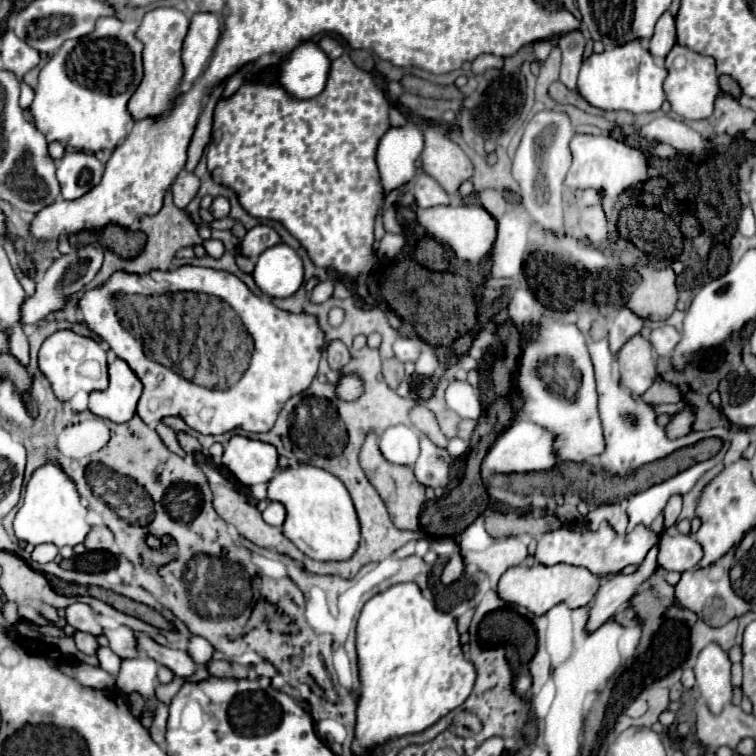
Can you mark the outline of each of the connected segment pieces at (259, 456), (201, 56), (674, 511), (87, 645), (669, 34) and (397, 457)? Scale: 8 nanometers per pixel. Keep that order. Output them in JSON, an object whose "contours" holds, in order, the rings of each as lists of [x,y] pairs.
{"contours":[[[[232,436],[224,448],[222,464],[246,486],[258,482],[270,482],[278,468],[278,454],[272,444]]],[[[198,12],[190,18],[190,28],[182,48],[182,64],[184,64],[184,82],[196,80],[220,40],[222,18],[214,12]]],[[[672,496],[672,500],[668,500],[666,508],[664,508],[664,528],[670,528],[676,524],[678,516],[682,510],[682,498],[680,496]]],[[[76,632],[74,636],[74,642],[76,642],[76,648],[88,656],[96,654],[96,650],[100,648],[98,646],[98,640],[92,636],[92,634],[86,634],[86,632]]],[[[664,12],[658,22],[656,22],[656,28],[652,38],[650,38],[650,44],[648,44],[648,50],[652,52],[652,56],[656,56],[658,60],[666,58],[666,54],[670,52],[670,48],[676,44],[676,26],[674,26],[674,18],[670,12]]],[[[392,426],[380,436],[380,452],[392,464],[414,466],[418,460],[418,432],[410,426]]]]}

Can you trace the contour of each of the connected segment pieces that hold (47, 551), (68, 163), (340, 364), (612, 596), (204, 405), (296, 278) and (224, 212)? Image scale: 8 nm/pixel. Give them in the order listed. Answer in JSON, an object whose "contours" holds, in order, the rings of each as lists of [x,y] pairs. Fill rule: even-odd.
{"contours":[[[[38,544],[32,550],[32,560],[44,564],[44,562],[52,562],[58,556],[58,548],[54,544]]],[[[66,152],[56,162],[60,194],[66,200],[76,200],[92,190],[104,172],[104,164],[88,152]]],[[[332,340],[328,344],[328,358],[330,358],[334,370],[342,370],[346,366],[346,362],[350,360],[350,354],[348,354],[348,348],[340,340]]],[[[654,544],[648,550],[646,558],[638,564],[636,572],[632,572],[628,576],[614,574],[598,588],[598,594],[596,594],[594,602],[590,604],[588,628],[598,628],[600,624],[604,624],[604,620],[612,618],[620,608],[626,606],[626,602],[638,592],[638,588],[656,572],[658,550],[660,550],[660,544]]],[[[184,266],[175,271],[155,270],[144,276],[132,276],[128,272],[112,274],[110,282],[96,290],[88,290],[78,302],[84,322],[92,332],[96,332],[102,340],[108,342],[110,350],[128,362],[132,372],[142,382],[144,390],[138,402],[138,416],[148,424],[154,426],[158,420],[166,416],[180,416],[190,428],[198,430],[200,434],[224,434],[234,428],[242,428],[246,432],[268,432],[276,422],[282,406],[296,394],[304,392],[318,370],[318,362],[324,350],[324,330],[318,326],[318,318],[306,312],[292,314],[286,310],[276,308],[266,298],[260,298],[250,292],[250,288],[236,278],[234,274],[210,268],[196,268]],[[166,292],[204,292],[220,296],[228,302],[236,314],[242,318],[242,324],[254,338],[254,356],[240,378],[240,382],[226,392],[208,390],[196,386],[194,382],[182,378],[174,370],[150,360],[142,344],[124,328],[120,316],[112,308],[112,300],[116,294],[166,294]]],[[[276,244],[260,254],[252,276],[266,296],[292,296],[304,282],[302,258],[288,244]]],[[[222,196],[214,198],[214,202],[212,202],[212,206],[210,206],[210,212],[214,214],[214,218],[224,218],[224,216],[228,216],[228,212],[230,212],[228,200],[222,198]]]]}

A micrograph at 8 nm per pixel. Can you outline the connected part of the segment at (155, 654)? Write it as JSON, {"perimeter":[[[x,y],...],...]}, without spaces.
{"perimeter":[[[140,634],[138,646],[146,656],[150,656],[158,664],[170,668],[174,672],[174,676],[178,676],[178,678],[192,678],[192,674],[198,670],[196,662],[190,658],[188,652],[174,650],[174,648],[168,648],[168,646],[160,646],[150,636]]]}

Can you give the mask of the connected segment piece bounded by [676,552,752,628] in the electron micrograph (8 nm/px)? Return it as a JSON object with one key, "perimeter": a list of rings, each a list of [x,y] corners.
{"perimeter":[[[732,552],[724,554],[716,564],[706,566],[706,568],[694,568],[694,570],[686,570],[676,586],[676,596],[680,600],[680,604],[692,612],[698,614],[698,618],[702,618],[708,626],[724,626],[726,622],[730,622],[736,616],[742,616],[748,612],[748,608],[752,608],[752,604],[744,604],[744,600],[740,600],[734,592],[732,586],[728,584],[728,564],[732,564]]]}

